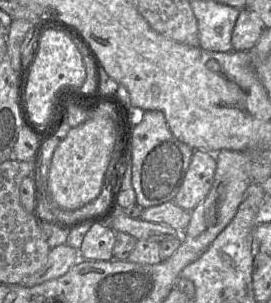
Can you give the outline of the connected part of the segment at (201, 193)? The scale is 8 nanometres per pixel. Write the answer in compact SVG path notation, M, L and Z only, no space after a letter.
M194 150L188 170L173 202L184 210L194 210L206 198L214 182L217 161L204 150Z

